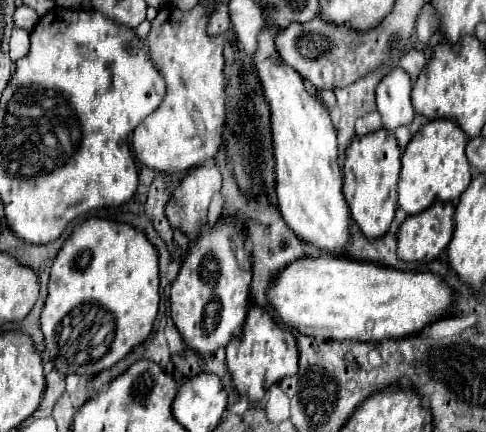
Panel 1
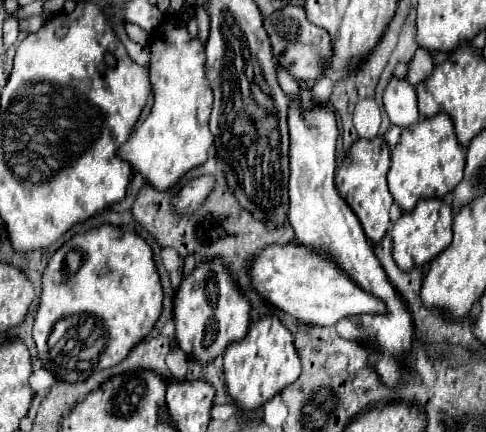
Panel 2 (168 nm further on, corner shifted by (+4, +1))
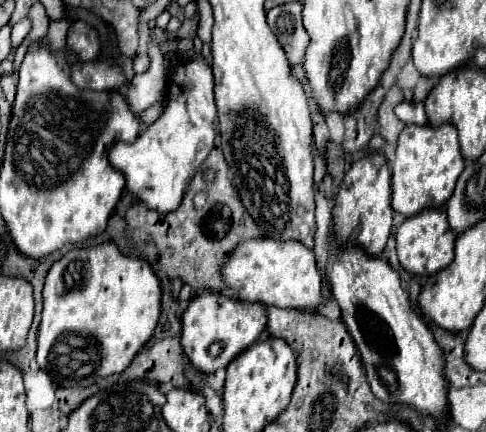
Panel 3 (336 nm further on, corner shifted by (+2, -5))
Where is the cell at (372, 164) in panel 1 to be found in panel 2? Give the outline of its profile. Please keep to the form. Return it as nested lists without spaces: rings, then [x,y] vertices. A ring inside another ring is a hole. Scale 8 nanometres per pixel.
[[[376,136],[372,140],[356,140],[342,166],[336,170],[336,188],[340,196],[348,202],[348,206],[358,216],[364,234],[372,244],[380,242],[380,234],[386,234],[386,228],[390,224],[388,210],[392,206],[392,194],[386,184],[386,172],[390,168],[390,150],[382,136]]]

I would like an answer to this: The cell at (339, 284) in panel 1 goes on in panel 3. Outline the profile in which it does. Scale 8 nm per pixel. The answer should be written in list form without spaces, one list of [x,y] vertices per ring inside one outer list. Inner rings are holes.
[[[266,236],[242,240],[222,264],[220,276],[236,292],[240,302],[262,302],[266,306],[300,310],[318,308],[326,302],[326,296],[320,292],[322,282],[316,254],[298,240],[274,240]]]

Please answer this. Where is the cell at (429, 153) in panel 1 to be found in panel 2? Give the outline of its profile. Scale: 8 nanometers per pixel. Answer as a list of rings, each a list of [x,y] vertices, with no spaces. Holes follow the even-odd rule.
[[[448,114],[422,118],[420,122],[402,130],[400,142],[392,152],[392,166],[388,170],[388,186],[394,202],[410,212],[422,198],[444,196],[452,192],[464,174],[464,148],[456,140],[454,122]]]

